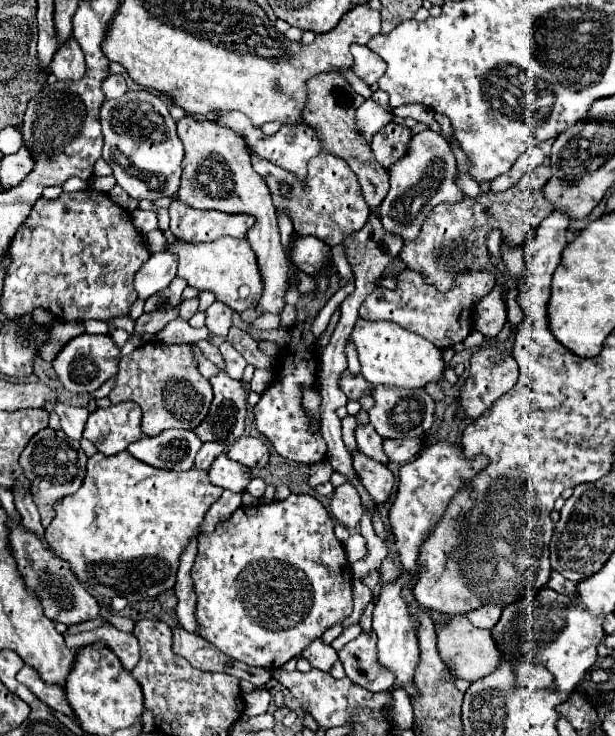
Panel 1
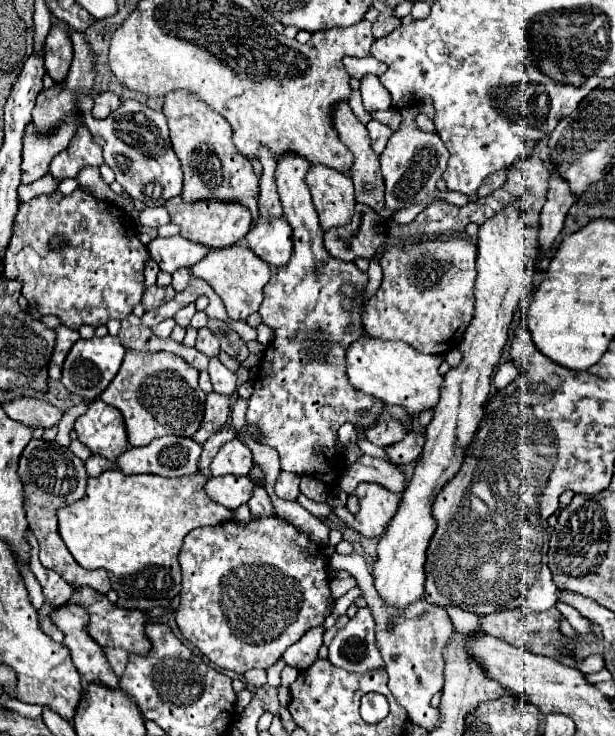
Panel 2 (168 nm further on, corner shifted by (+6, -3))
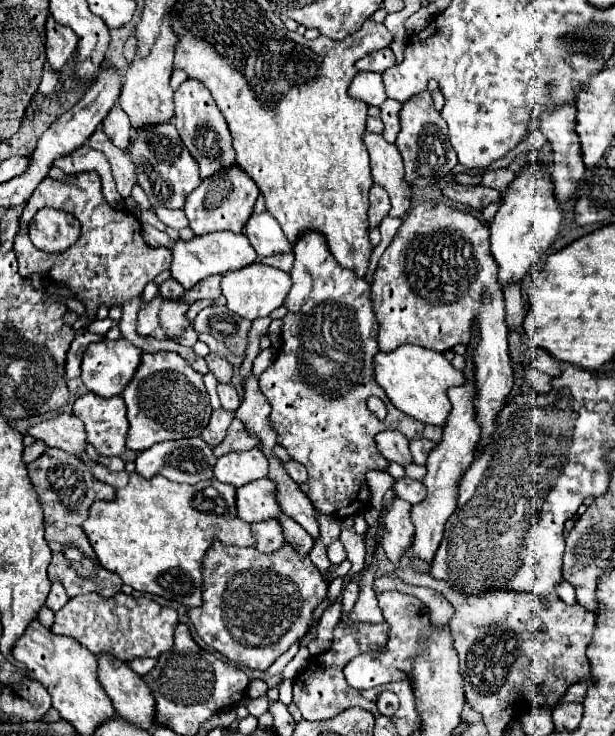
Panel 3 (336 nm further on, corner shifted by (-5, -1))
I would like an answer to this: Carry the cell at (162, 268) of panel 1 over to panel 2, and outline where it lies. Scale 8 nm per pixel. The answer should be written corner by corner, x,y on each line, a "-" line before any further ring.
172,236
172,238
156,238
148,244
150,254
156,258
160,270
164,272
174,272
178,268
190,268
198,260
202,260
208,252
206,246
184,240
182,236

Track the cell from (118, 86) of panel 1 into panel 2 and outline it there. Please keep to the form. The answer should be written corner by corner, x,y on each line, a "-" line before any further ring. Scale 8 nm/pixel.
100,92
100,94
94,94
94,108
92,108
92,114
96,118
104,118
108,116
112,110
116,110
120,106
120,98
114,94
114,92

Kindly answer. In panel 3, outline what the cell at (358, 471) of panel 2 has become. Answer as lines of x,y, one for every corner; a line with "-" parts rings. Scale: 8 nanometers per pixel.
401,478
401,480
397,480
395,482
395,492
397,492
397,496
399,498
403,498
405,502
409,502
409,504
419,504
419,502
423,502
425,500
425,486
421,484
421,482
417,482
417,480
411,480
411,478

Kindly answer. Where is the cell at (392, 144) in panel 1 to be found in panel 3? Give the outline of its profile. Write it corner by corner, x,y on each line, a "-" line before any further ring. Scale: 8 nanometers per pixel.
387,98
387,102
383,102
381,108
381,120
385,124
385,132
383,138
387,142
395,142
397,134
399,134
399,102

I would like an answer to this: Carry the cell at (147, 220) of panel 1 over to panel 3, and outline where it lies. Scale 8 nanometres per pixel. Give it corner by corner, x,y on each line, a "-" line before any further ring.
155,208
155,214
159,216
159,220
169,226
169,228
175,228
175,230
181,230
181,228
187,228
189,222
187,222
187,216
183,210
169,210
169,208

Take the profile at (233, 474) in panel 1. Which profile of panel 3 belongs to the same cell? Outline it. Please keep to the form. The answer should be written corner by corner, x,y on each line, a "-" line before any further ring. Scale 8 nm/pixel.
263,478
237,488
237,514
247,524
279,518
281,508
275,502
275,484

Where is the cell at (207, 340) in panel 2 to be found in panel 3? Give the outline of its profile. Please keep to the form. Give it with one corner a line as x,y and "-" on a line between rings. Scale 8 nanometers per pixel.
209,354
207,358
207,366
209,366
209,372
217,378
219,384
227,384
231,382
231,376
233,376
233,368
217,354

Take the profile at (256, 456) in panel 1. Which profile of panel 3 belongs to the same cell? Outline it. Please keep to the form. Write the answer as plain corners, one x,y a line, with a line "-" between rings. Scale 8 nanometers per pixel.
261,450
229,452
219,458
215,466
215,478
235,488
259,478
267,478
267,458
263,458

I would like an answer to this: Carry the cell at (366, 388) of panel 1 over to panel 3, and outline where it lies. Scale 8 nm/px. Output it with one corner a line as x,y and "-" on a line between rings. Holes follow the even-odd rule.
319,232
303,234
295,248
295,262
291,268
293,288
285,298
287,316
281,328
281,352
269,364
269,368
259,376
261,392
271,404
271,428
277,432
277,444
281,444
289,456
307,468
307,482
299,484
301,492
313,502
315,510
321,514
333,514
337,518
355,516
363,512
371,500
371,490
367,486
365,474
369,470
387,470
389,462
375,452
373,436
383,430
399,430
409,440
423,436
423,424
411,416
397,410
383,388
375,382
373,356
377,348
375,312
371,310
371,288
365,278
357,278
351,270
341,268
331,256
325,238
-
377,396
387,406
385,420
377,420
367,408
367,398

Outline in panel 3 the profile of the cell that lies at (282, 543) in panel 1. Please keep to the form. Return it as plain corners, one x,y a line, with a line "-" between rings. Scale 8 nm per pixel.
215,542
209,548
203,560
203,606
191,608
189,618
197,630
197,634
205,640
207,646
221,652
231,662
243,664
251,670
267,670
283,652
289,650
291,644
301,638
309,624
311,614
321,600
327,596
327,584
317,570
317,566
309,558
299,558
295,548
285,544
273,554
261,554
255,548
239,548
239,546
223,546

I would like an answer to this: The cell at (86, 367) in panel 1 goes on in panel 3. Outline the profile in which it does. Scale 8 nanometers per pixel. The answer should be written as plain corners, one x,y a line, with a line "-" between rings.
105,338
97,344
91,344
85,350
83,364
81,364
81,370
83,370
81,378
83,378
83,384
87,386
87,390
95,392
97,396
109,398
109,396
121,394
127,388
127,384
135,376
135,370
139,368
139,364
141,364
141,350
137,346
133,346
125,338
119,338
119,340
107,340

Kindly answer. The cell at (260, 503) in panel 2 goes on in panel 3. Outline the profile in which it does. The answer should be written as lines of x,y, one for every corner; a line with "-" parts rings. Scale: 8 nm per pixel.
287,514
279,516
279,524
283,526
283,534
287,536
287,542
293,544
299,554
309,556
309,552
313,548
313,538
295,520
291,520

